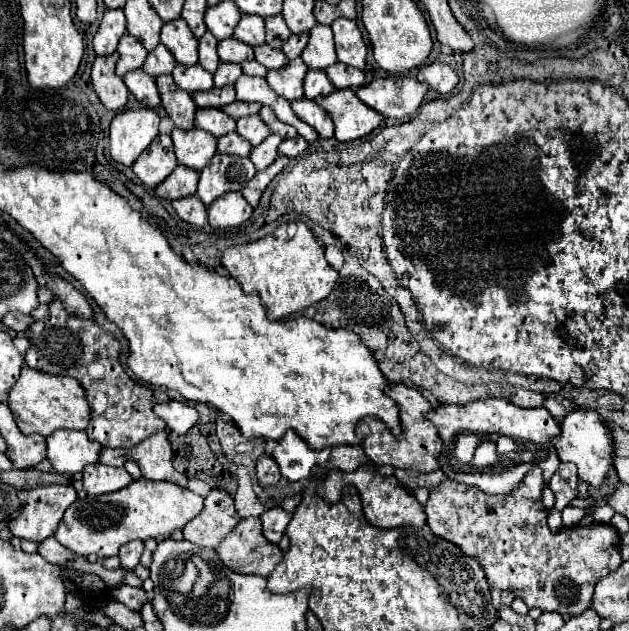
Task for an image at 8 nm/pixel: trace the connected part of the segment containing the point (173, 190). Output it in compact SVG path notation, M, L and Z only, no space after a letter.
M178 165L154 191L156 191L158 197L168 199L168 201L176 201L176 199L182 199L182 197L190 197L190 195L196 193L198 177L200 177L198 171Z

